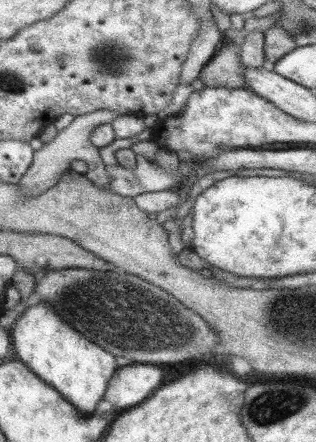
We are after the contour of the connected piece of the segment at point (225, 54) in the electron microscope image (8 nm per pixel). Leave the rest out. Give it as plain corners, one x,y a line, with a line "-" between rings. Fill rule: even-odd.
229,44
222,47
201,69
200,79
206,86
245,88
243,65
240,58
241,47

